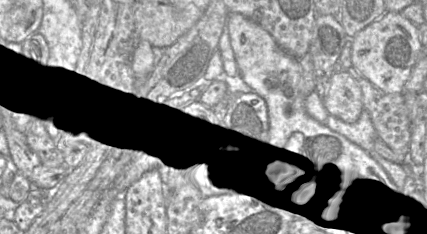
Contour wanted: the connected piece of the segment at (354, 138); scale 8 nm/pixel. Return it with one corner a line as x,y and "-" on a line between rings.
363,110
355,123
345,123
334,116
328,116
325,125
332,131
346,137
365,153
371,154
377,136
370,115
366,110

